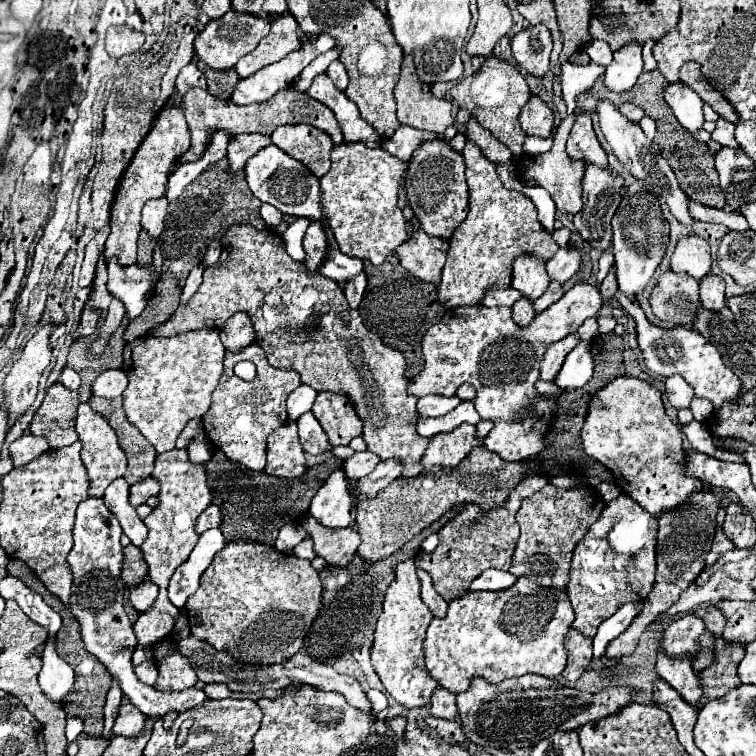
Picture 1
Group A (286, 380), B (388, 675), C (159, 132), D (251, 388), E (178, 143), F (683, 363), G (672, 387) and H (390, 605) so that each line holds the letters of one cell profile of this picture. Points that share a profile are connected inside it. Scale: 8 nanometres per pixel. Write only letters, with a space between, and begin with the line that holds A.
A D
B H
C E
F
G

